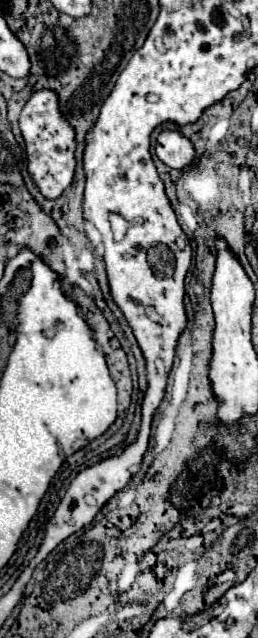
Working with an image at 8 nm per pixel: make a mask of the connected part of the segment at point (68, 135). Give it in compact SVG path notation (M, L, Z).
M37 91L21 111L19 127L27 145L27 171L37 189L47 199L57 199L67 189L75 169L75 139L73 127L61 117L57 93Z

